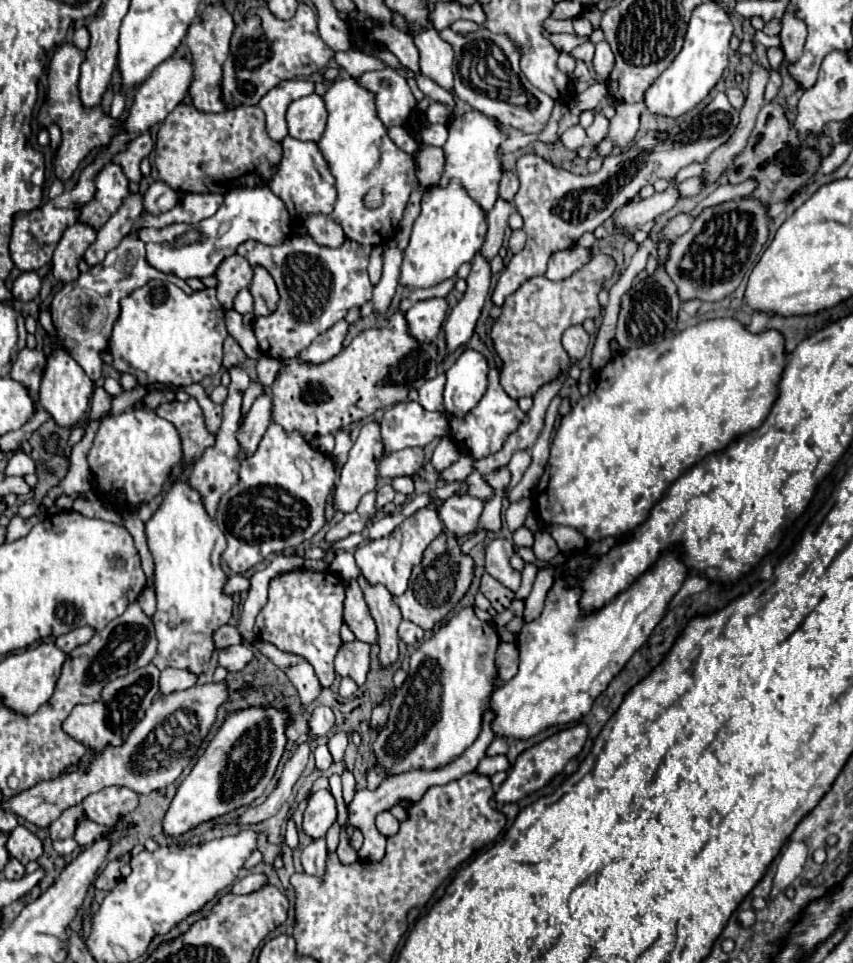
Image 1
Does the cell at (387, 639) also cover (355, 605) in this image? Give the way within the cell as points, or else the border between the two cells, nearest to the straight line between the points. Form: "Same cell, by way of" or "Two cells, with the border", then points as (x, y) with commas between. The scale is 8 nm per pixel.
Two cells, with the border (357, 578), (361, 591), (364, 591), (366, 604), (377, 626), (377, 644)

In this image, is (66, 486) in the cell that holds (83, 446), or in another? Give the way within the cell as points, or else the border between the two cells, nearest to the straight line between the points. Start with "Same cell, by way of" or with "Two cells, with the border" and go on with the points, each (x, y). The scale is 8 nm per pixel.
Same cell, by way of (81, 466)

